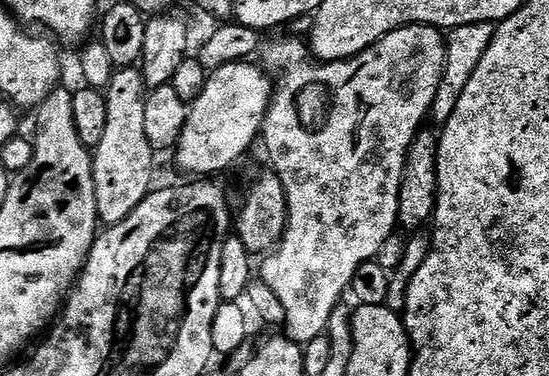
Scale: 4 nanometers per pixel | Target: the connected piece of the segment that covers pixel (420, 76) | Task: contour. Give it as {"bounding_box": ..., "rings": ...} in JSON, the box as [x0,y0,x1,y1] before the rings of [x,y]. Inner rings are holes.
{"bounding_box":[257,24,446,346],"rings":[[[406,24],[404,28],[398,28],[397,30],[393,30],[389,34],[385,34],[385,38],[381,38],[378,42],[376,42],[373,46],[369,46],[365,49],[361,54],[357,54],[353,58],[349,58],[348,60],[332,60],[330,62],[312,62],[309,59],[309,48],[306,43],[302,39],[296,38],[294,35],[287,34],[287,37],[284,40],[271,40],[262,45],[258,49],[257,52],[257,60],[260,65],[268,73],[275,74],[275,71],[279,71],[279,80],[277,76],[277,83],[273,88],[273,95],[271,98],[271,103],[267,106],[267,113],[265,114],[265,118],[263,119],[263,127],[261,129],[261,144],[263,140],[263,144],[267,147],[267,156],[271,159],[270,167],[273,169],[276,176],[279,177],[279,181],[281,182],[281,186],[285,190],[285,198],[287,199],[287,229],[283,232],[283,237],[279,239],[278,244],[275,245],[274,248],[271,249],[270,252],[266,253],[262,257],[263,265],[258,265],[257,272],[258,275],[265,282],[265,286],[269,286],[269,290],[273,290],[273,294],[277,294],[277,298],[281,298],[281,306],[285,308],[285,318],[283,319],[283,324],[285,325],[285,332],[290,339],[294,340],[296,344],[302,346],[308,344],[313,338],[317,338],[318,336],[324,335],[327,331],[327,323],[329,322],[329,318],[336,305],[338,305],[345,296],[345,293],[350,289],[351,283],[353,282],[353,274],[357,274],[357,266],[361,266],[365,262],[369,262],[370,260],[376,259],[380,254],[379,251],[383,248],[383,243],[386,242],[387,239],[391,236],[391,231],[394,228],[397,228],[399,224],[399,216],[398,216],[398,187],[401,186],[401,176],[402,171],[405,169],[405,160],[406,160],[406,152],[410,148],[410,144],[413,143],[415,136],[421,130],[423,119],[427,120],[431,115],[431,107],[433,106],[433,100],[437,95],[437,88],[442,82],[442,74],[443,70],[446,67],[446,48],[445,48],[445,36],[442,31],[438,28],[430,28],[429,26],[425,26],[424,24]]]}

